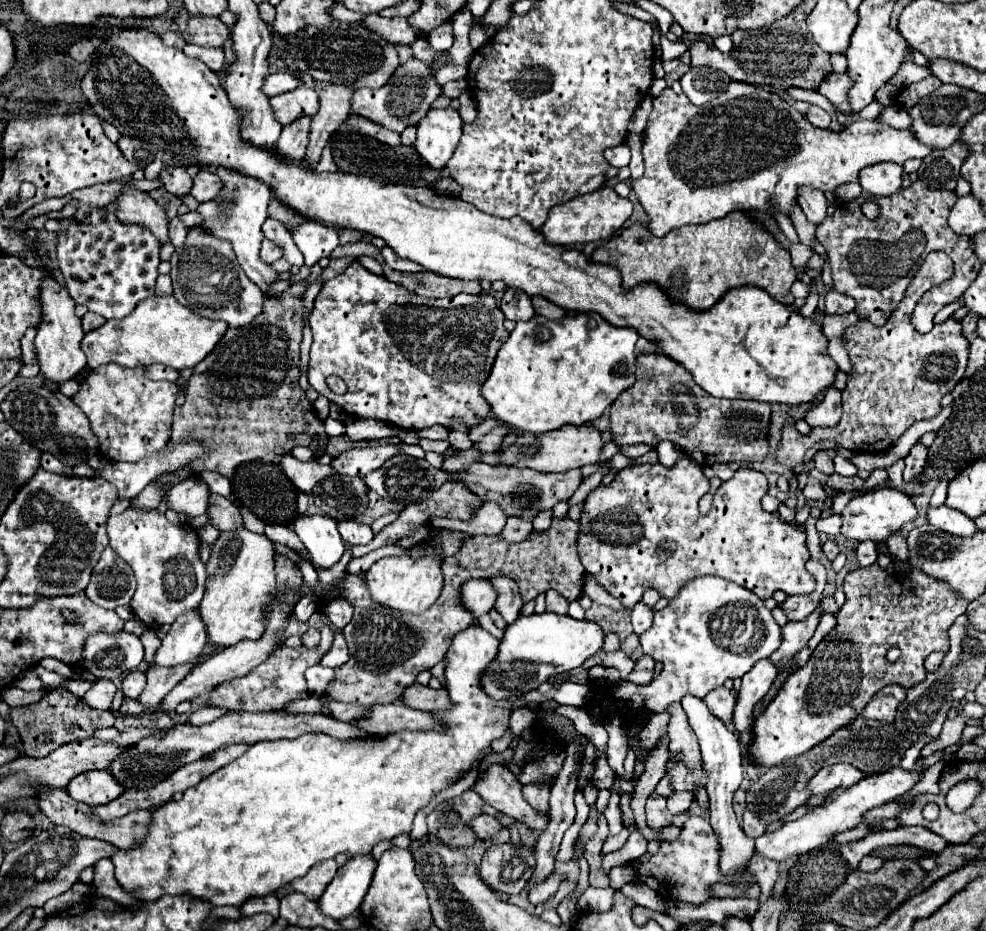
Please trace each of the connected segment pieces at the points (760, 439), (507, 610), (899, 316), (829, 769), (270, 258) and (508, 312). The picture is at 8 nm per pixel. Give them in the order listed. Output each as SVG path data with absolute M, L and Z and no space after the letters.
M650 352L638 356L638 372L634 388L628 388L610 408L610 434L612 442L618 446L632 444L650 444L658 446L664 440L670 440L680 452L692 458L700 466L712 466L718 462L762 462L768 454L768 428L770 428L772 408L766 402L756 400L722 400L714 398L698 384L692 376L674 360L662 352Z
M498 576L498 580L492 580L492 584L498 592L498 600L494 608L508 624L512 624L520 616L520 610L524 606L524 600L518 592L518 584L512 578L504 578L504 576Z
M930 252L930 256L926 256L918 276L910 284L910 288L906 292L906 298L898 304L898 308L892 312L890 320L882 328L870 324L868 320L860 320L856 326L850 326L844 332L844 346L850 354L854 370L852 370L850 380L848 380L848 388L842 391L840 424L834 426L834 428L814 428L810 436L802 436L794 426L784 426L782 442L780 442L778 456L776 456L776 460L780 464L790 466L790 468L804 464L804 456L814 446L814 442L826 440L826 438L836 440L842 448L848 448L848 450L854 450L854 452L880 454L880 452L886 452L888 448L892 448L898 442L898 438L914 422L930 420L940 412L940 398L946 392L954 390L954 386L962 380L964 370L968 366L968 340L962 336L960 320L948 318L942 324L936 324L928 334L920 334L920 332L914 330L914 326L910 322L910 316L912 316L918 300L924 296L924 292L928 292L932 286L938 286L938 284L946 282L952 276L954 276L954 264L952 264L950 256L946 256L944 252Z
M832 764L822 768L816 776L812 776L810 780L810 790L812 794L822 794L826 790L834 790L834 788L850 788L854 786L858 780L862 780L864 774L854 768L852 764Z
M264 240L264 242L262 242L260 256L262 256L262 260L266 260L268 264L272 264L272 262L276 262L278 258L282 258L282 248L276 246L276 244L270 242L270 240Z
M506 288L500 308L508 320L520 322L520 320L530 320L534 316L534 308L530 302L530 296L526 292L516 290L516 288Z

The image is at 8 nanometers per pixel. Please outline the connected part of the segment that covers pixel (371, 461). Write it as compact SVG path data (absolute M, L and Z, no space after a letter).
M356 446L350 448L346 452L342 452L340 456L334 458L332 466L338 472L350 474L350 476L366 476L368 472L380 468L386 460L390 460L392 456L402 454L402 450L398 446Z

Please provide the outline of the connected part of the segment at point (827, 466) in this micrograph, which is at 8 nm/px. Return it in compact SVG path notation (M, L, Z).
M826 452L814 454L814 466L816 466L816 470L820 470L820 472L824 472L824 474L832 474L832 472L834 472L832 458L830 458Z

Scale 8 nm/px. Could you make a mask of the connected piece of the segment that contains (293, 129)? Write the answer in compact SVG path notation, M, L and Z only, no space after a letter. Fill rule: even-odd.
M302 118L294 124L288 124L284 126L282 130L282 136L278 140L278 156L292 164L292 162L300 162L304 158L304 152L306 152L306 144L308 144L308 132L310 132L310 118Z

